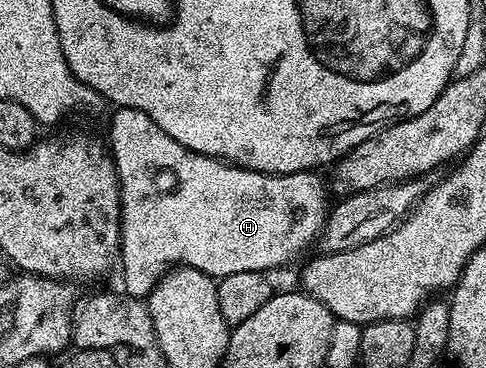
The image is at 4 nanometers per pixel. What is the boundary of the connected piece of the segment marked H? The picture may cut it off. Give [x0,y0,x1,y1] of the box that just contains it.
[106,107,329,299]

